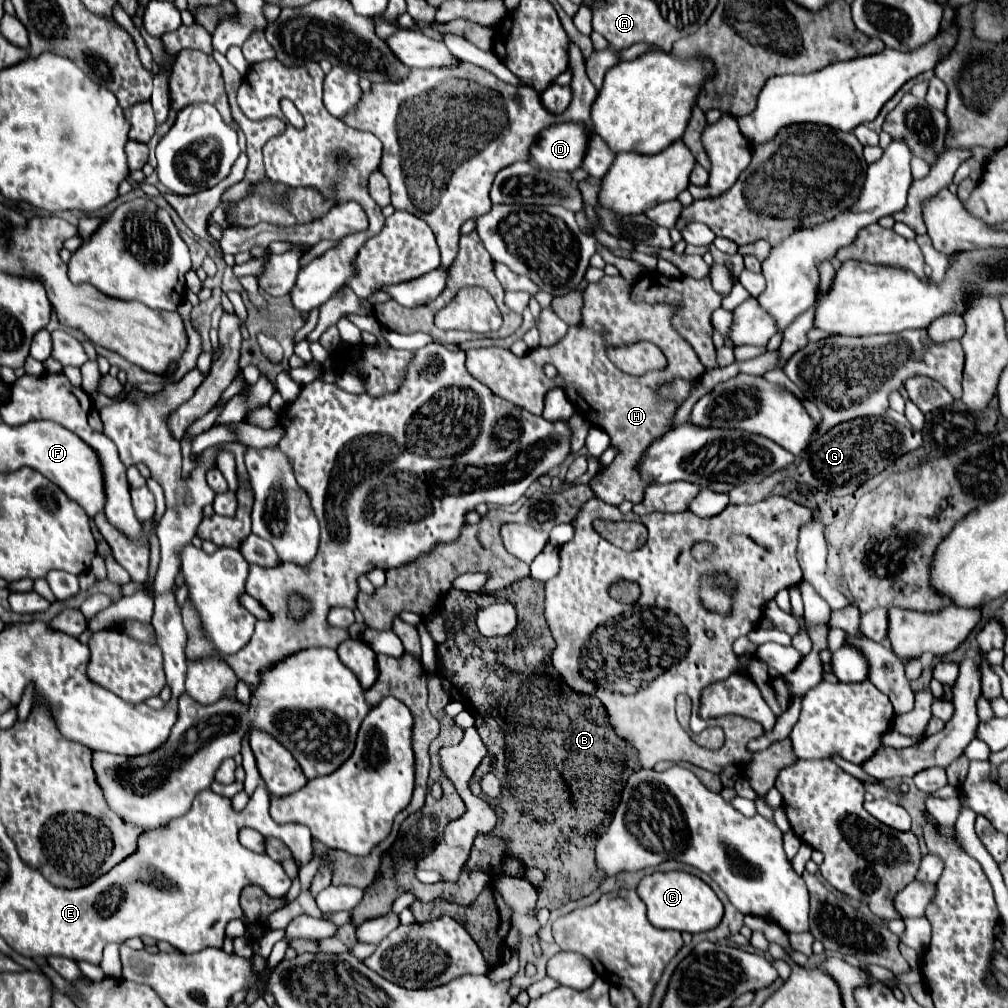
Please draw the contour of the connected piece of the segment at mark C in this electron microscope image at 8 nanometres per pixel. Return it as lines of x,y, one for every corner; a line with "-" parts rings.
683,870
653,872
645,876
637,886
639,898
647,906
647,918
655,928
679,930
679,932
707,932
715,928
723,918
723,904
717,894
699,876

